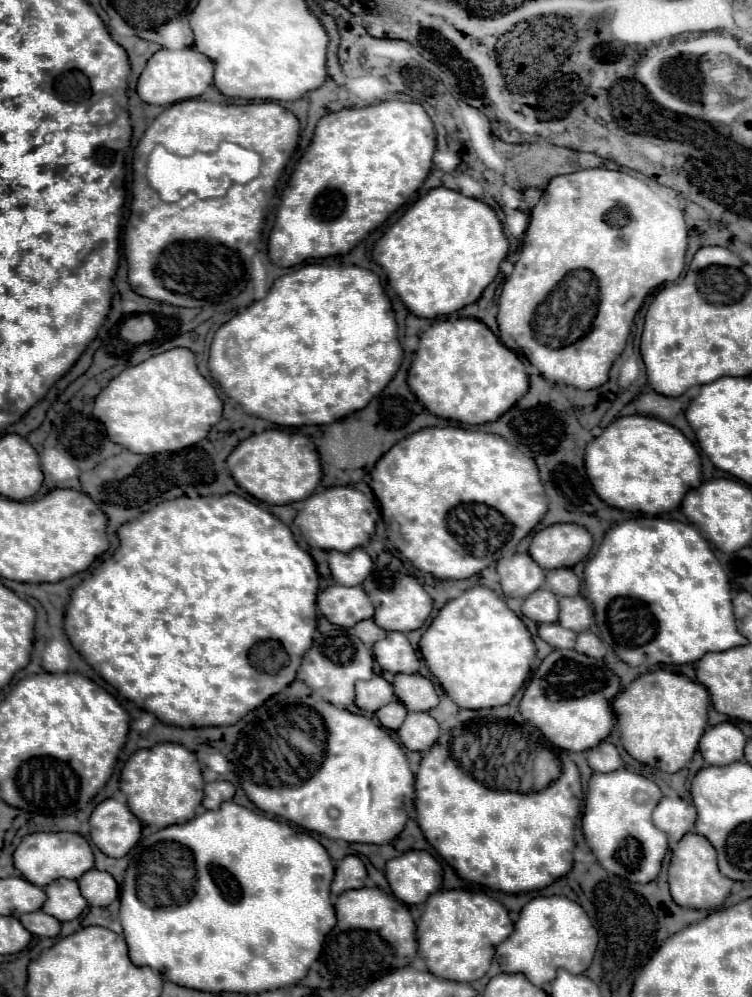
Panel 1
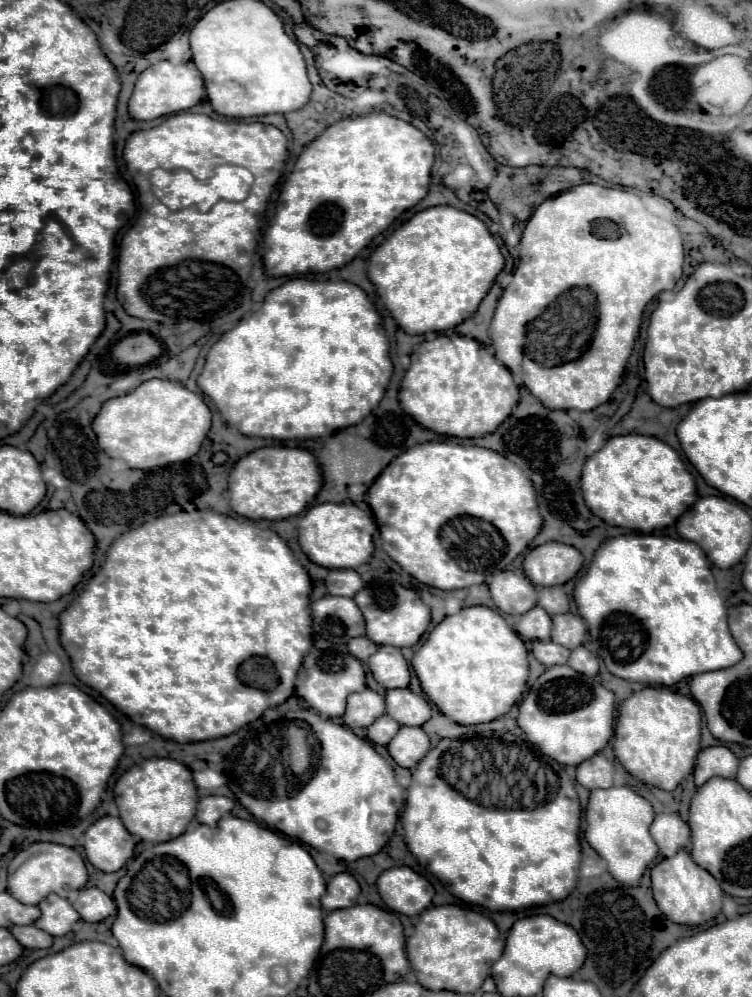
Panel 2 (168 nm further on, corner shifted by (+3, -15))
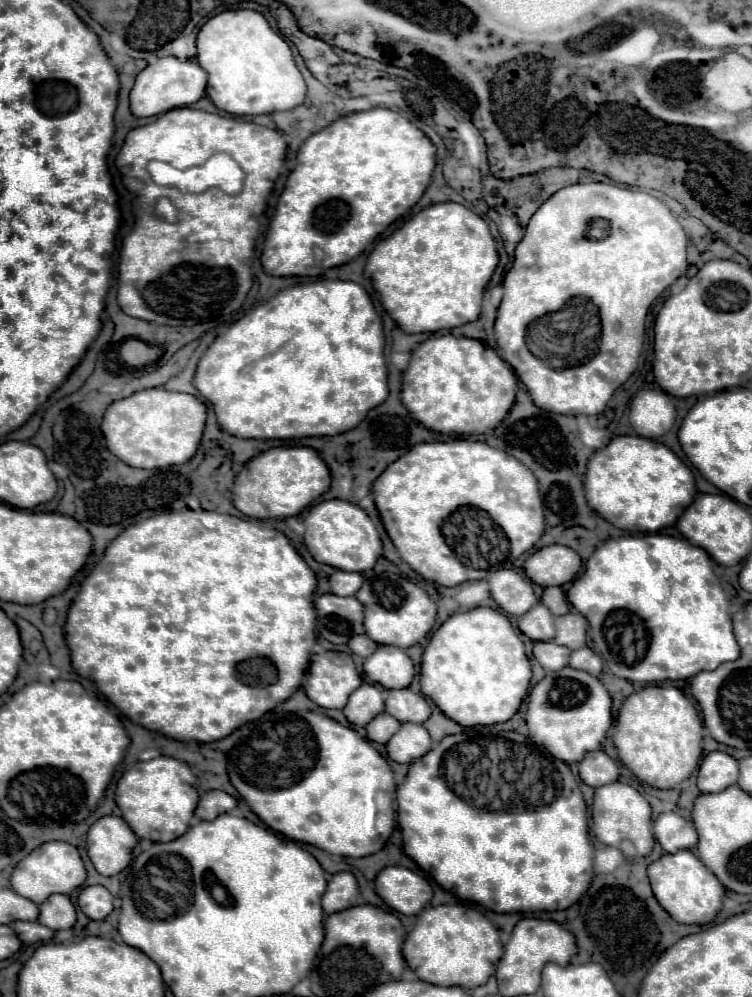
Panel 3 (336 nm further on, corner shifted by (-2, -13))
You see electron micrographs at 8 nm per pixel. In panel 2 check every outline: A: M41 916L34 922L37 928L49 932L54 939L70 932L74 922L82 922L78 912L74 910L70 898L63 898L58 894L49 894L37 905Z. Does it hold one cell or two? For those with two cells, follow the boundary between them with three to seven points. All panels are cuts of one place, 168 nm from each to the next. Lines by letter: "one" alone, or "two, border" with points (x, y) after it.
A: one

